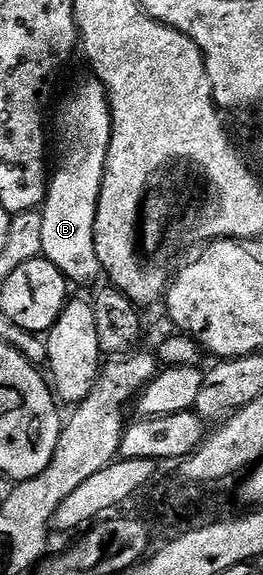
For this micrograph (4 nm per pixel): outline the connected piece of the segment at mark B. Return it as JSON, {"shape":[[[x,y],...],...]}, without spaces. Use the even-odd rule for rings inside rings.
{"shape":[[[96,80],[75,88],[59,107],[57,135],[63,153],[57,171],[50,176],[38,229],[42,256],[55,263],[66,280],[75,285],[99,279],[102,272],[95,255],[93,225],[112,130],[108,94]]]}

